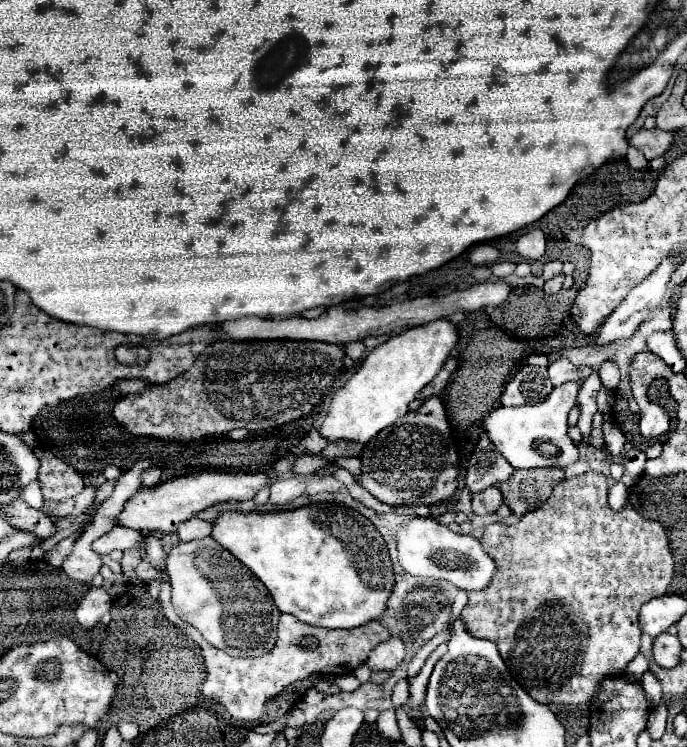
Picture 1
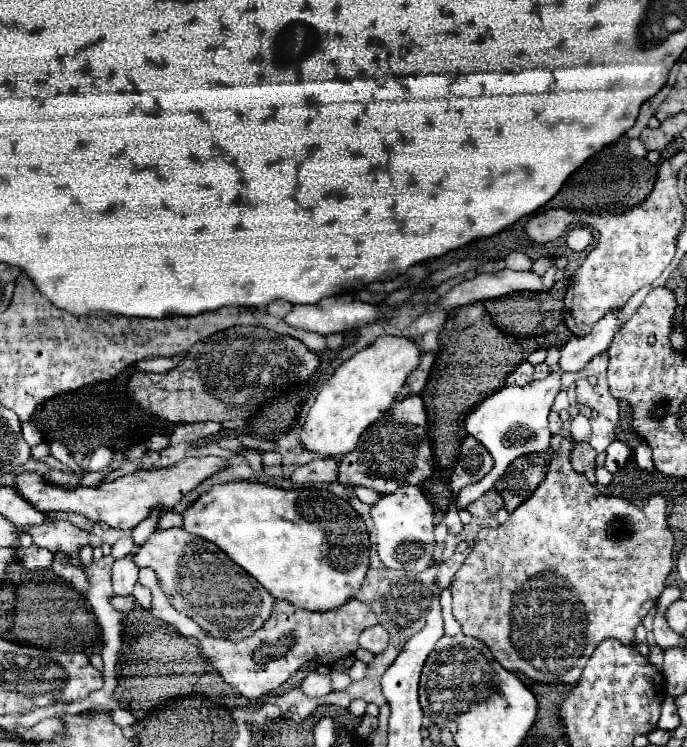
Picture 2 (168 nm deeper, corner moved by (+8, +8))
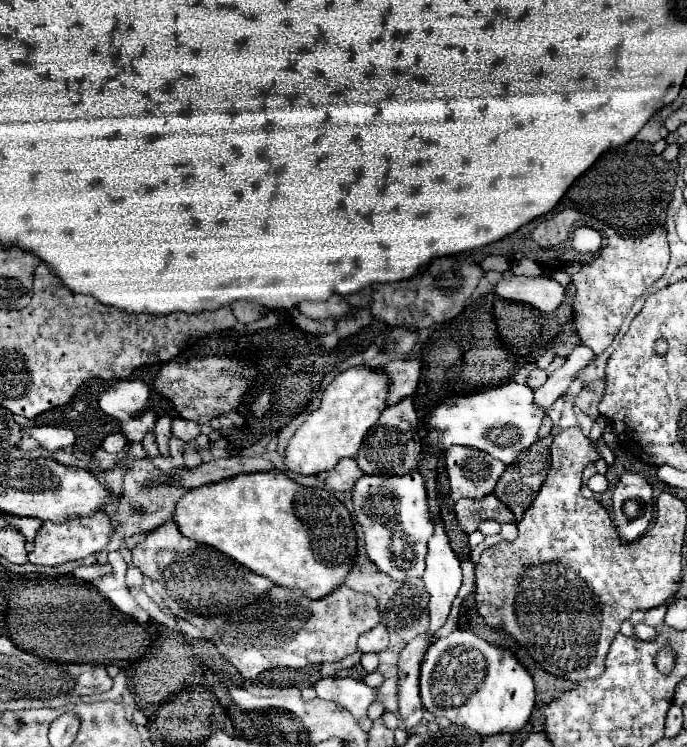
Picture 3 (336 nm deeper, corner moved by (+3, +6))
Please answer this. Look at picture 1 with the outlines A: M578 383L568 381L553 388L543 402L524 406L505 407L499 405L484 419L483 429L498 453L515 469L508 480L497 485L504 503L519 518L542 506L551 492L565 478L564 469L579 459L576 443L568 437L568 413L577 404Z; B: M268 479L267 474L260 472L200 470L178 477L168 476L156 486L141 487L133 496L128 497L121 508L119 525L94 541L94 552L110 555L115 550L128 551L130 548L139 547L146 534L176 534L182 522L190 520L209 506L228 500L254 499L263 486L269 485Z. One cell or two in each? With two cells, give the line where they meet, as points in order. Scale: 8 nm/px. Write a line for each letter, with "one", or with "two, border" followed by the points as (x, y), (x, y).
A: two, border (515, 469), (540, 466), (553, 466), (563, 469)
B: two, border (119, 525), (135, 529), (144, 534)

